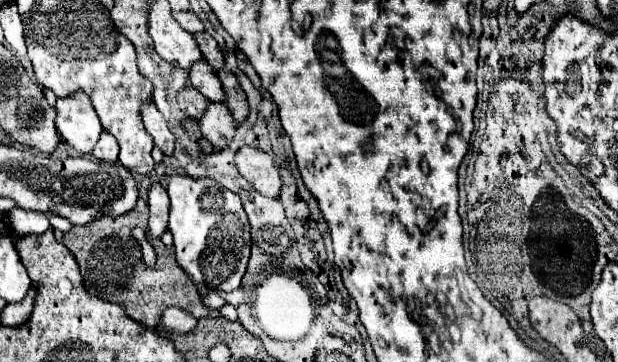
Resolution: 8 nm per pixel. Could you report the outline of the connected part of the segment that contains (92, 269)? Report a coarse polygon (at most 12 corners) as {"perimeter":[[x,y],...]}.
{"perimeter":[[144,199],[120,217],[54,231],[84,287],[156,327],[166,307],[208,317],[174,249],[132,237]]}

